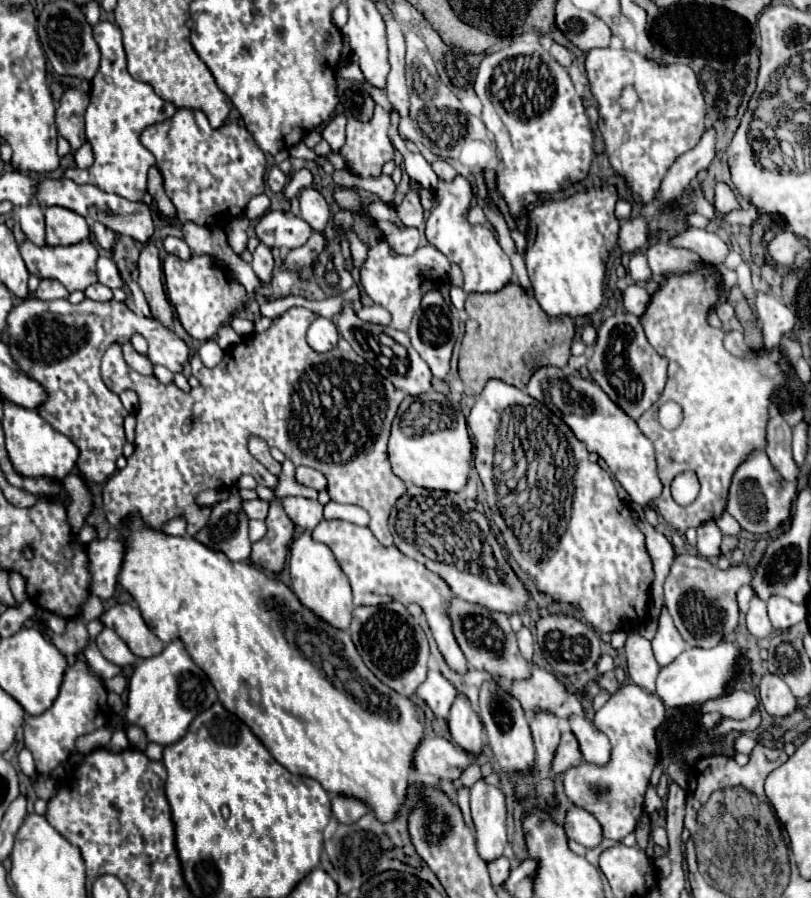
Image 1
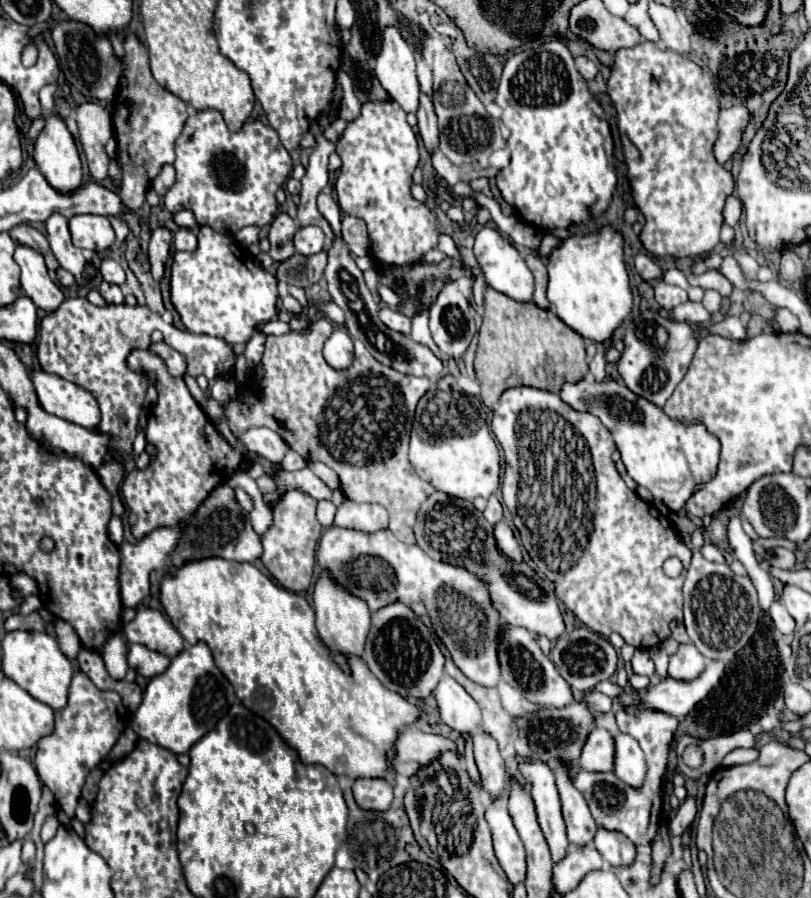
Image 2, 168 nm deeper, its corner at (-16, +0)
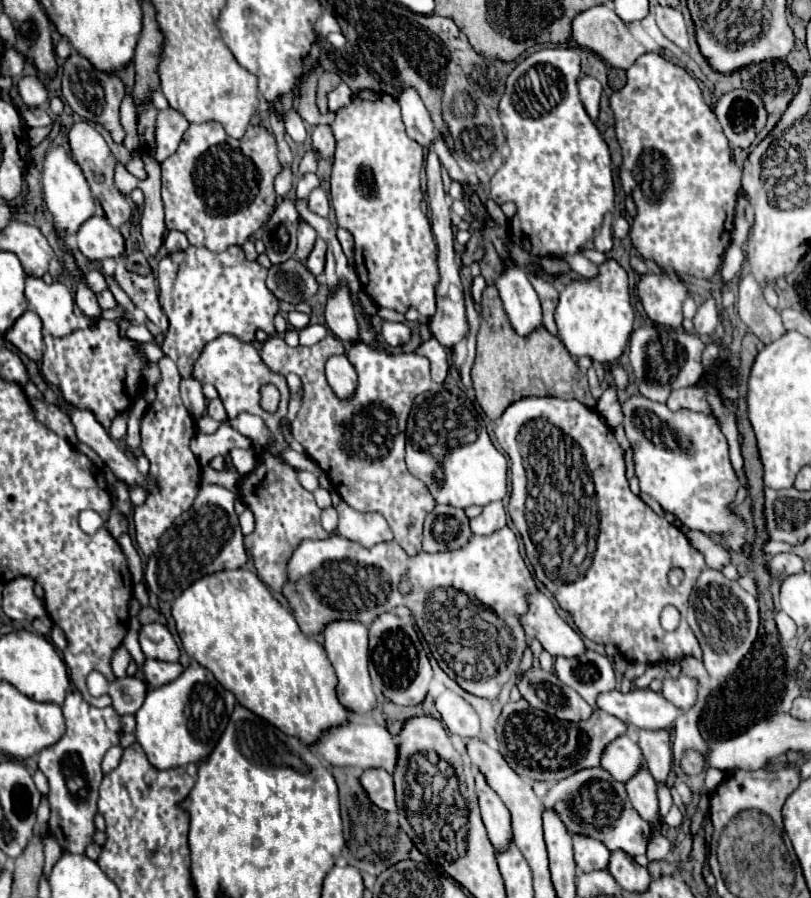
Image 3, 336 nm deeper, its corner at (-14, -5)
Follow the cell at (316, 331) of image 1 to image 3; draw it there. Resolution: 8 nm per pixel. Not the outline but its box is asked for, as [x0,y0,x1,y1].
[326,355,356,401]

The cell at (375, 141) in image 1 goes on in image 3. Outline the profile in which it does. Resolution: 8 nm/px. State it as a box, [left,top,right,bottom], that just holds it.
[330,91,438,317]

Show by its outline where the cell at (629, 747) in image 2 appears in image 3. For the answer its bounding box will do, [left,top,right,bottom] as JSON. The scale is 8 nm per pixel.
[626,771,662,823]

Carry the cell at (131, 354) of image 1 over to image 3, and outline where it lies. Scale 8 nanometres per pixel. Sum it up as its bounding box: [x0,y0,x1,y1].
[158,247,278,377]

